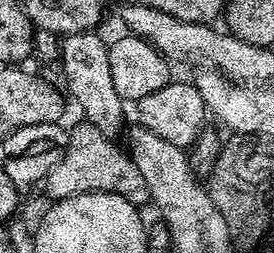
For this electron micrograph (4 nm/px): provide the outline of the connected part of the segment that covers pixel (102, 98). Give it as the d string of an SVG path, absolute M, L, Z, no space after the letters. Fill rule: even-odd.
M92 31L90 33L70 33L67 37L62 38L61 44L60 44L60 55L58 59L58 64L60 66L63 65L63 81L65 84L67 84L66 92L69 94L71 92L71 97L73 100L76 101L77 104L79 104L79 109L81 112L83 112L82 116L85 118L86 121L89 123L93 123L93 127L97 127L100 129L103 133L108 135L115 135L115 132L122 130L125 125L125 120L123 121L123 108L125 108L125 102L122 97L119 97L117 95L117 89L113 87L113 77L109 75L109 59L107 58L107 51L109 48L108 42L105 40L102 41L101 38L99 38L100 34L98 32Z

